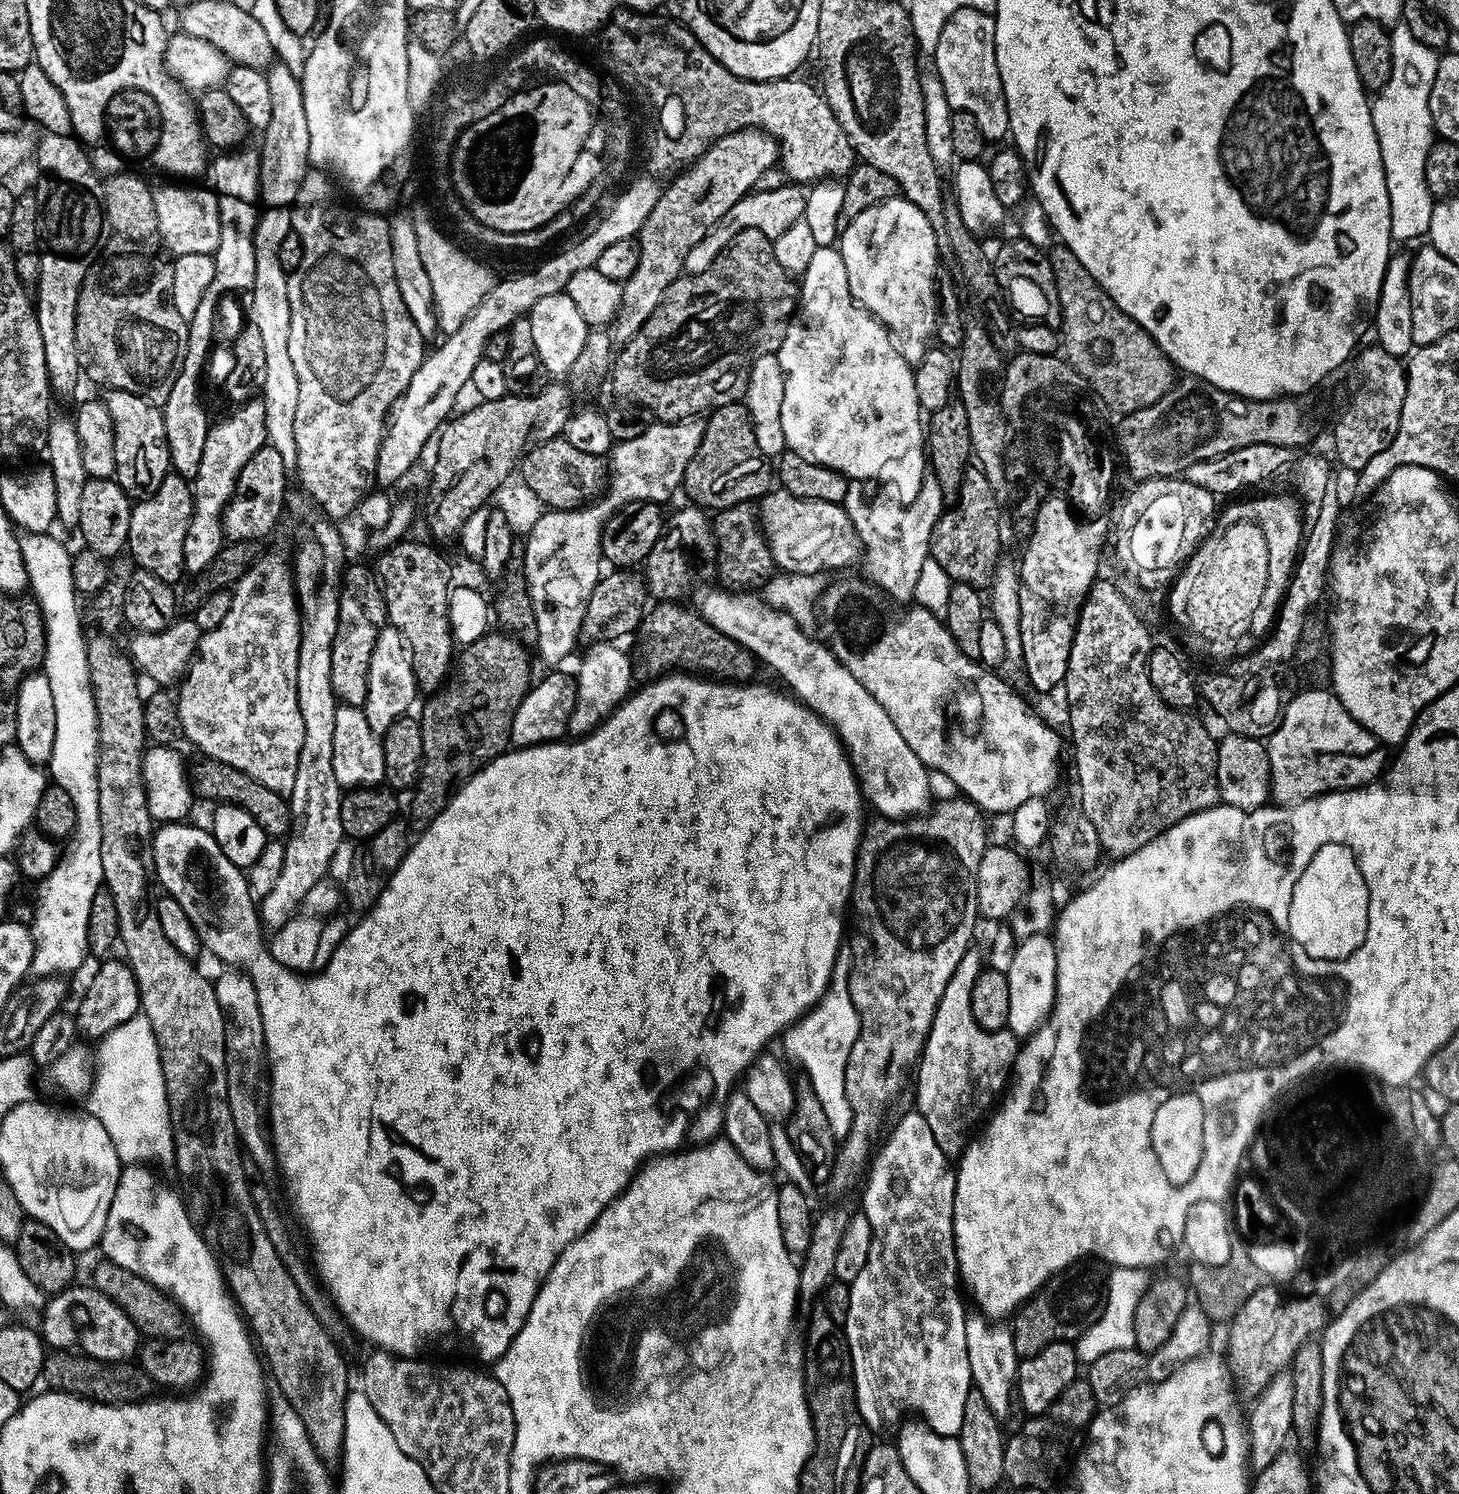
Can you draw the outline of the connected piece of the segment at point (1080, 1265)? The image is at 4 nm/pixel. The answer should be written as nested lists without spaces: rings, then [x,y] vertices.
[[[1085,1258],[1051,1276],[1011,1317],[1010,1327],[1017,1357],[1023,1358],[1054,1342],[1079,1340],[1084,1329],[1102,1318],[1108,1274],[1109,1269],[1099,1259]]]

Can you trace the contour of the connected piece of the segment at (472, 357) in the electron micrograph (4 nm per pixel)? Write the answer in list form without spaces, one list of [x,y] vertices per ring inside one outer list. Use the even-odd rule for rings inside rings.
[[[652,180],[634,181],[613,202],[612,209],[604,216],[604,221],[589,236],[582,237],[577,244],[562,249],[557,256],[550,257],[545,264],[538,265],[533,272],[524,272],[521,276],[508,276],[505,280],[497,279],[482,298],[482,302],[478,302],[478,306],[466,318],[466,322],[462,322],[458,330],[447,333],[443,337],[444,341],[433,352],[431,349],[425,355],[418,370],[414,370],[414,378],[410,378],[410,386],[406,386],[400,399],[392,405],[384,441],[380,443],[378,450],[374,477],[375,483],[381,489],[390,489],[388,487],[391,484],[398,483],[419,462],[428,439],[430,444],[445,421],[453,415],[452,407],[455,406],[460,391],[469,387],[474,366],[478,366],[478,362],[485,359],[484,347],[492,335],[511,328],[515,320],[527,317],[532,311],[534,302],[546,298],[546,294],[558,294],[565,291],[570,278],[578,274],[578,270],[593,267],[602,255],[602,250],[606,250],[606,246],[610,246],[613,242],[633,239],[639,233],[650,210],[654,210],[662,191],[661,185],[656,185],[657,181]]]

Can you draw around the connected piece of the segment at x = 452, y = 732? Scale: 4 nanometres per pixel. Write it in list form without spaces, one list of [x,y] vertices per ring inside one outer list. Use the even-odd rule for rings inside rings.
[[[489,630],[473,644],[463,645],[461,652],[464,653],[455,657],[450,679],[440,691],[431,693],[425,699],[428,701],[425,702],[424,709],[418,712],[424,759],[420,761],[420,777],[415,782],[414,791],[411,793],[412,805],[408,808],[408,816],[406,815],[407,823],[416,830],[429,828],[434,818],[438,818],[438,814],[446,810],[446,806],[452,801],[452,795],[475,772],[509,751],[512,742],[510,726],[514,726],[514,713],[518,706],[522,706],[522,698],[526,698],[534,683],[532,660],[528,657],[529,649],[511,632]]]

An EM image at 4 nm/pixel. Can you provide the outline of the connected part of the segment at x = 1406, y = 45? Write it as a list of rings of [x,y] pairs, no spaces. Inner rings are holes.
[[[1402,22],[1391,29],[1392,73],[1390,82],[1379,89],[1377,100],[1371,101],[1372,121],[1380,143],[1386,174],[1386,190],[1390,194],[1390,230],[1393,241],[1427,237],[1434,197],[1426,182],[1428,152],[1434,143],[1430,114],[1430,90],[1438,74],[1440,56],[1437,49],[1422,46]]]

